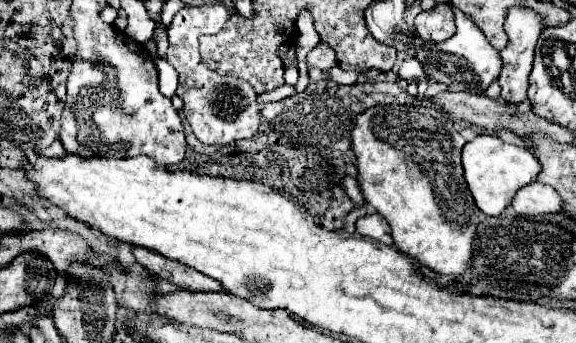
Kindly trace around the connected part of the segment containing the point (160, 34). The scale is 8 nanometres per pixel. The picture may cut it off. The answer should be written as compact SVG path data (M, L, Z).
M155 28L153 37L156 40L157 43L157 53L158 56L162 59L165 59L166 57L166 51L168 49L169 43L168 43L168 36L165 29L162 28Z

